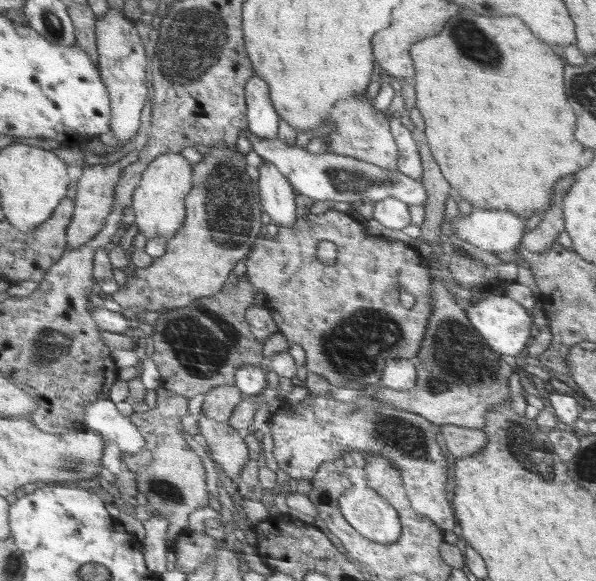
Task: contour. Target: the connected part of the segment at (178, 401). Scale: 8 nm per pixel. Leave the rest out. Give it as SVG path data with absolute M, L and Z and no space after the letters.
M163 385L157 389L157 395L156 408L135 411L131 415L131 420L147 438L147 449L143 453L125 453L123 458L129 470L136 475L138 490L147 497L149 506L167 516L171 531L167 533L167 540L173 541L183 531L183 527L187 527L187 517L195 509L209 506L209 493L205 483L205 467L181 437L181 419L187 415L187 397L173 393Z

